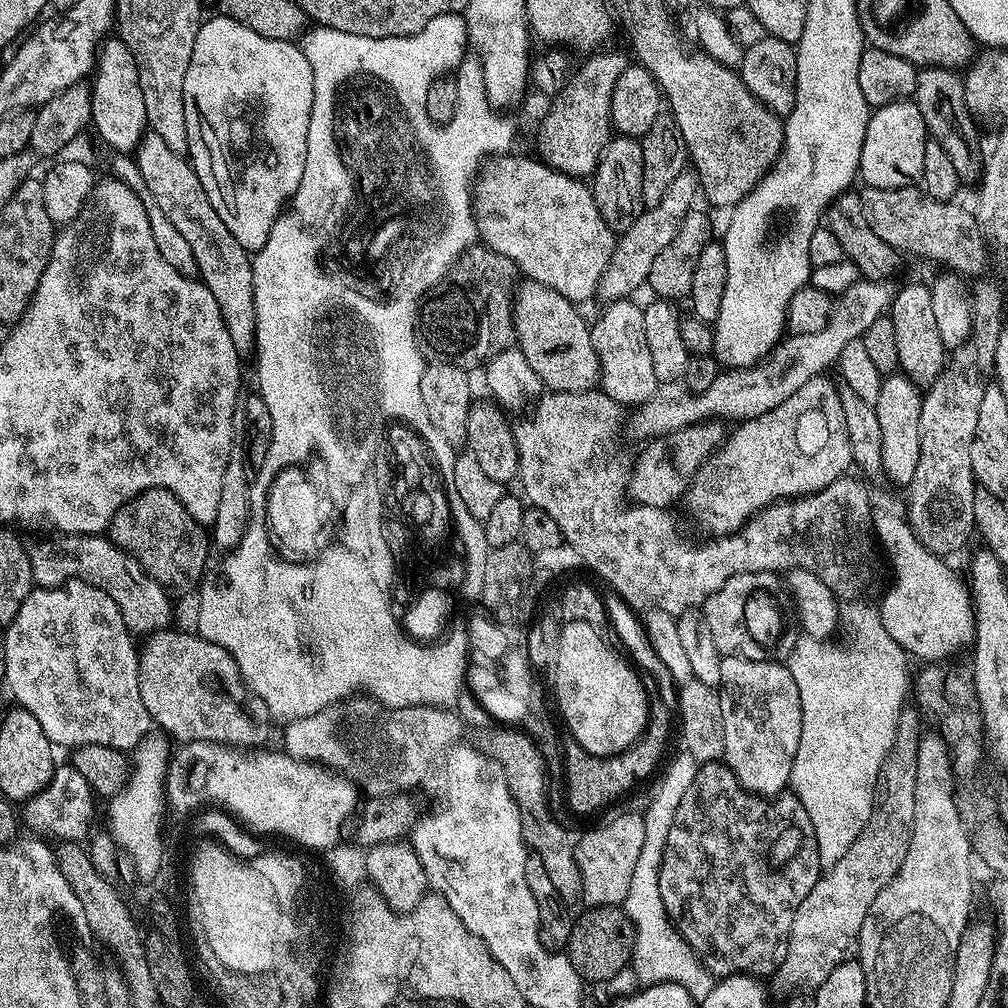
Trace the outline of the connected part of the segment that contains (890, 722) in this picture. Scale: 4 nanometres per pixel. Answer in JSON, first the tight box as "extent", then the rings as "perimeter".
{"extent":[786,602,910,866],"perimeter":[[[848,602],[841,607],[840,622],[842,632],[848,635],[848,641],[841,648],[835,648],[835,643],[827,640],[816,640],[812,636],[801,635],[797,639],[796,645],[792,647],[792,652],[786,658],[788,669],[794,678],[794,686],[798,686],[798,698],[802,702],[802,738],[798,742],[798,754],[794,758],[790,788],[802,802],[806,814],[810,816],[810,822],[814,826],[814,838],[818,842],[820,862],[824,866],[836,864],[838,858],[842,858],[842,854],[846,854],[846,850],[850,850],[850,846],[854,846],[854,838],[858,838],[858,834],[862,834],[862,830],[872,813],[872,803],[876,793],[878,774],[882,770],[882,762],[886,762],[886,758],[890,754],[890,746],[894,742],[894,734],[898,730],[900,713],[906,707],[904,699],[907,696],[909,699],[910,696],[910,672],[908,676],[910,657],[908,653],[904,651],[901,644],[894,642],[894,638],[890,638],[890,634],[886,634],[886,626],[882,626],[879,611],[875,607],[867,608],[866,605],[860,603],[864,602]]]}

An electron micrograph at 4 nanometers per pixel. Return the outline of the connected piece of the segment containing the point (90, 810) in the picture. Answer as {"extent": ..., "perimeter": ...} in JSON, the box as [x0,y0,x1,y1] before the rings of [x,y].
{"extent":[22,763,97,842],"perimeter":[[[57,763],[56,769],[52,772],[50,782],[37,794],[31,796],[22,808],[22,820],[28,823],[29,833],[35,834],[40,838],[53,836],[56,842],[80,842],[89,835],[88,827],[92,824],[92,815],[96,812],[97,797],[92,788],[78,774],[78,770],[72,768],[71,763]]]}

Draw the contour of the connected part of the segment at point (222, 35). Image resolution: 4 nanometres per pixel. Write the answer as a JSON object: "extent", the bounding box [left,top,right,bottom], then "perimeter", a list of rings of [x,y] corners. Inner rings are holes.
{"extent":[182,14,314,254],"perimeter":[[[219,14],[213,17],[213,20],[205,19],[201,23],[198,38],[194,38],[194,54],[190,54],[190,67],[186,69],[186,82],[182,86],[182,98],[186,102],[187,155],[190,157],[192,169],[202,182],[202,190],[206,190],[206,198],[210,198],[210,206],[214,206],[214,210],[218,210],[218,218],[226,222],[226,230],[230,230],[230,234],[238,238],[238,246],[242,246],[250,254],[255,254],[262,250],[262,246],[266,246],[274,222],[281,212],[285,211],[288,201],[298,190],[298,182],[302,182],[302,169],[306,167],[306,134],[310,130],[310,110],[314,106],[314,74],[310,70],[308,55],[293,41],[262,38],[262,34],[254,34],[250,26],[234,22],[234,18]]]}

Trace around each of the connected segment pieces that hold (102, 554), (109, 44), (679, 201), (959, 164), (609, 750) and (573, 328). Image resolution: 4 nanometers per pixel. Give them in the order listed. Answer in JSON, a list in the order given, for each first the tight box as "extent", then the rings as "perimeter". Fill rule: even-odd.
[{"extent":[26,534,173,638],"perimeter":[[[64,534],[56,539],[60,540],[29,539],[27,541],[26,547],[30,558],[33,585],[42,588],[56,588],[59,584],[65,584],[68,580],[81,580],[87,584],[98,586],[102,590],[106,590],[106,594],[110,594],[110,598],[114,598],[118,610],[122,610],[122,618],[126,622],[129,632],[140,638],[147,637],[162,628],[167,628],[173,623],[172,604],[168,601],[171,600],[169,593],[165,592],[157,580],[150,578],[150,574],[144,572],[144,567],[133,558],[131,552],[122,550],[104,534],[90,536]]]},{"extent":[90,38,149,153],"perimeter":[[[108,38],[100,45],[90,87],[91,127],[96,128],[97,134],[113,148],[113,153],[135,153],[140,139],[149,131],[149,126],[146,118],[146,101],[142,99],[142,82],[138,82],[138,62],[134,54],[130,54],[130,46],[126,46],[126,42],[119,38]]]},{"extent":[599,170,698,302],"perimeter":[[[685,170],[678,174],[678,178],[674,178],[674,182],[670,182],[670,187],[666,190],[662,202],[658,202],[658,206],[645,208],[634,222],[634,226],[619,233],[614,254],[600,279],[599,299],[604,299],[604,302],[626,300],[635,297],[635,292],[647,285],[654,258],[658,258],[658,253],[674,239],[674,234],[678,234],[682,218],[686,218],[686,214],[697,203],[696,196],[698,200],[697,177],[691,171]]]},{"extent":[914,68,982,181],"perimeter":[[[920,68],[916,73],[914,99],[918,110],[922,110],[929,137],[950,154],[950,162],[954,162],[954,170],[958,170],[961,181],[975,181],[982,172],[982,160],[976,157],[977,121],[966,106],[963,75],[954,68]]]},{"extent":[556,621,648,756],"perimeter":[[[570,621],[560,629],[556,679],[556,704],[564,715],[564,724],[573,736],[575,747],[595,756],[613,756],[632,747],[648,725],[648,696],[641,673],[625,657],[619,656],[598,629],[586,622]]]},{"extent":[512,279,600,392],"perimeter":[[[530,279],[523,283],[513,299],[512,310],[516,344],[522,354],[526,354],[526,362],[530,362],[545,389],[554,392],[593,391],[600,378],[600,363],[589,321],[584,321],[583,314],[576,309],[579,307],[558,294],[558,290],[550,290],[550,286],[542,286]]]}]

